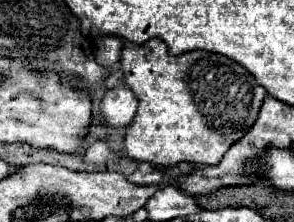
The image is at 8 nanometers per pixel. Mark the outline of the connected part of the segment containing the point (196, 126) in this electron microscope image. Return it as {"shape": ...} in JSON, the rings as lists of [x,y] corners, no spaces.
{"shape":[[[159,38],[141,46],[125,42],[121,70],[125,84],[131,84],[139,98],[137,116],[125,136],[127,156],[159,168],[173,168],[181,162],[219,164],[231,144],[241,140],[247,128],[255,124],[267,96],[267,90],[235,60],[205,50],[171,56],[167,44]]]}

